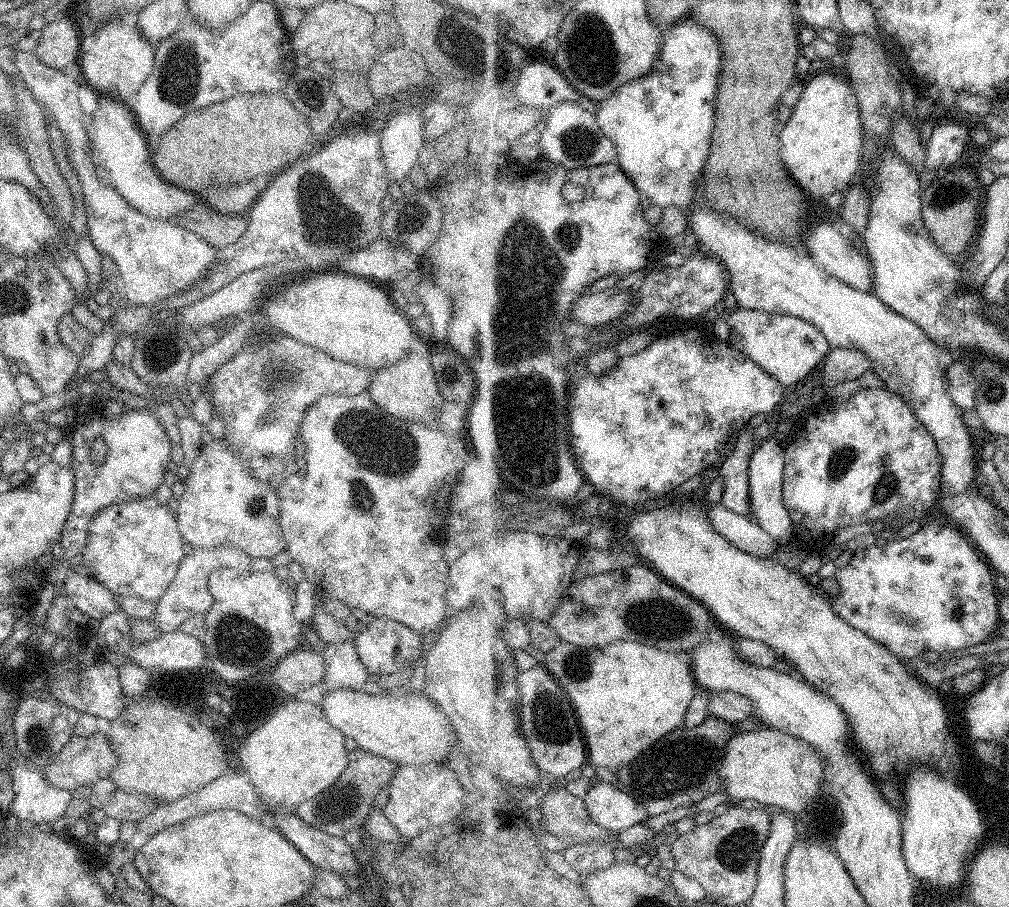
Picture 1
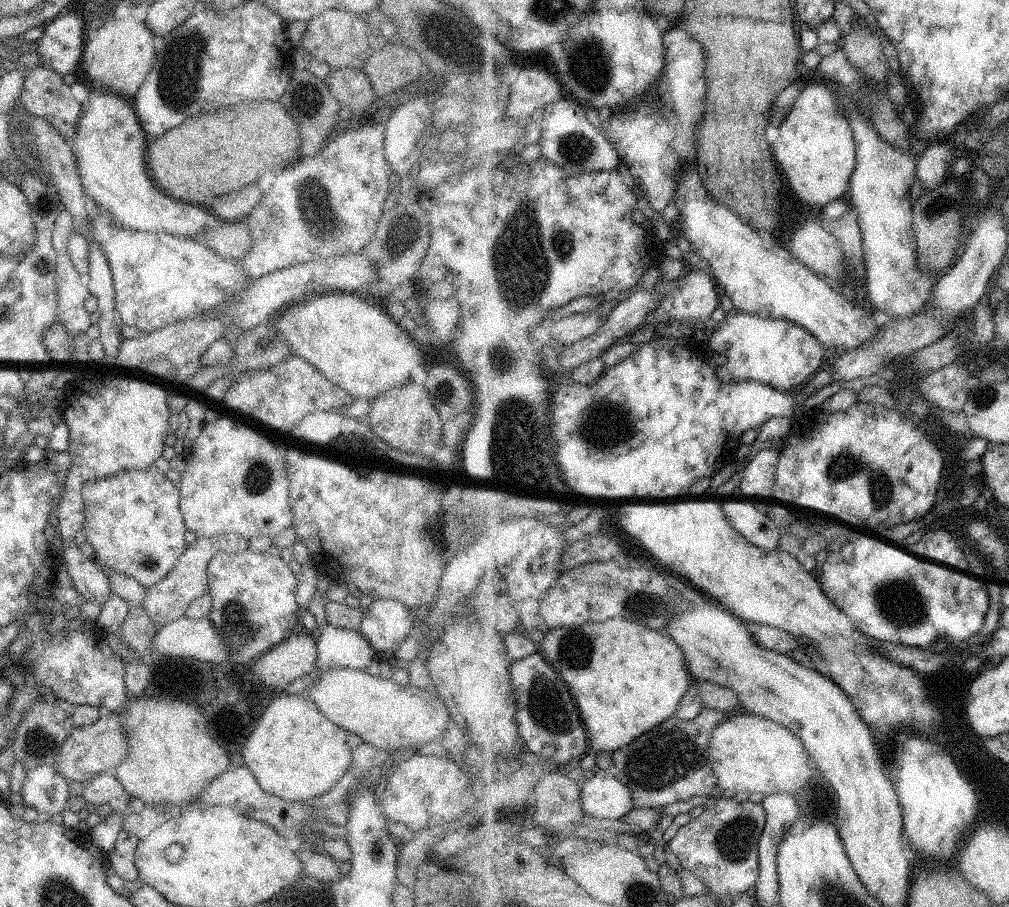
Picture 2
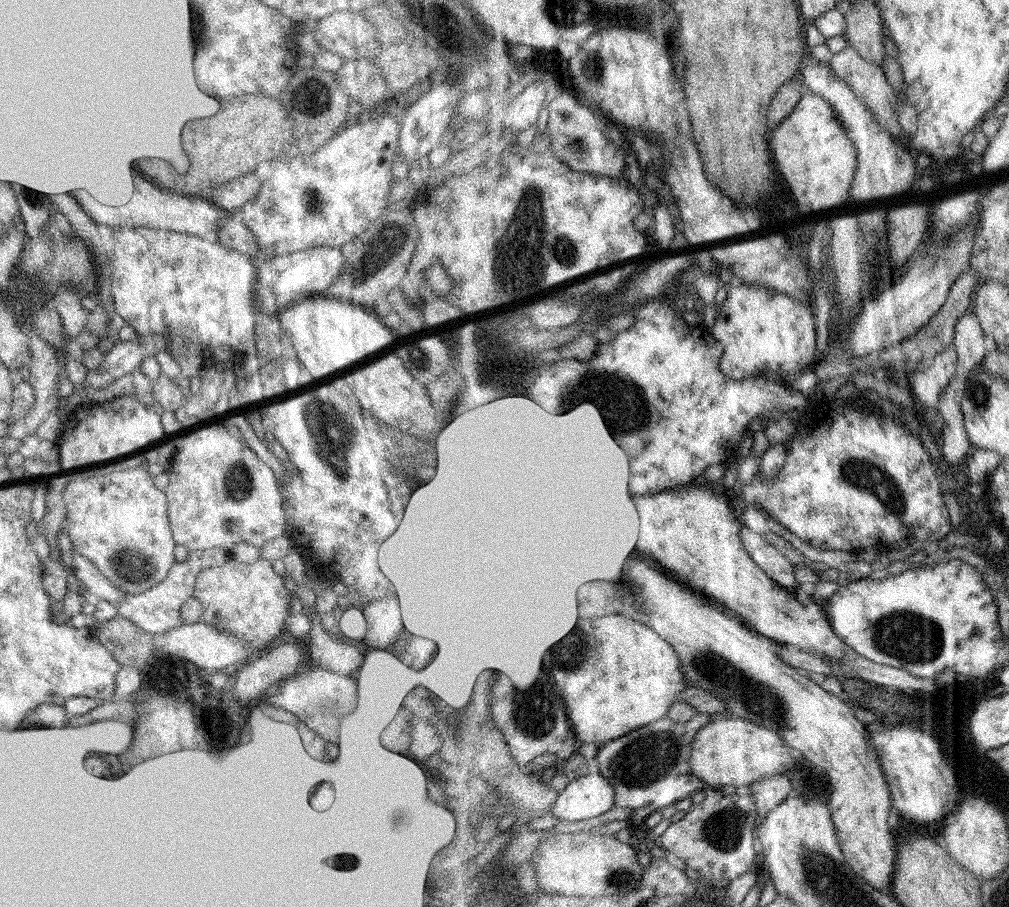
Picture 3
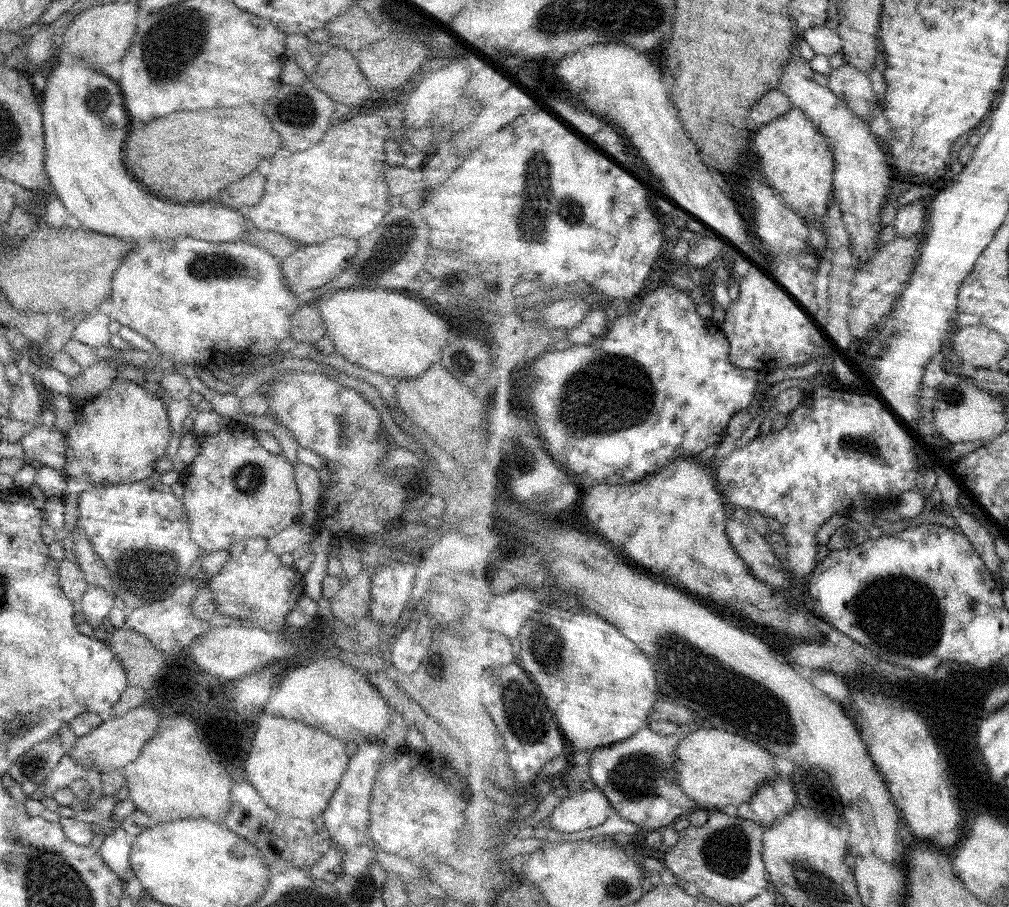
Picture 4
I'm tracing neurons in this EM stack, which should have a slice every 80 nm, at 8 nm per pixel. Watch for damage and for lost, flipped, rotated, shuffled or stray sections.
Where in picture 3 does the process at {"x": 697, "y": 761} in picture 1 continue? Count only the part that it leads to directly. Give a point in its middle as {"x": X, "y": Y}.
{"x": 651, "y": 763}

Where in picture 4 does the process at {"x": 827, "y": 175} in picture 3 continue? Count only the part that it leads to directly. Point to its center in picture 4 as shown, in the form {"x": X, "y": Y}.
{"x": 798, "y": 162}

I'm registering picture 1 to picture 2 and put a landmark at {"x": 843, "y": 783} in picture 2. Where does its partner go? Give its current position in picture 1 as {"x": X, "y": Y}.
{"x": 841, "y": 793}

